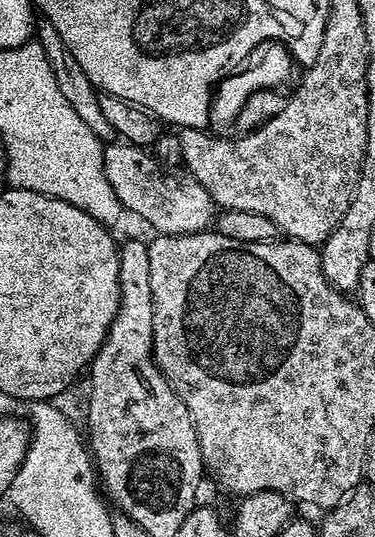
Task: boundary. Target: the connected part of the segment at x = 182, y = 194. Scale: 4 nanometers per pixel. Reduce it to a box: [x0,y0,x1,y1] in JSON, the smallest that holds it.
[104,144,217,235]

